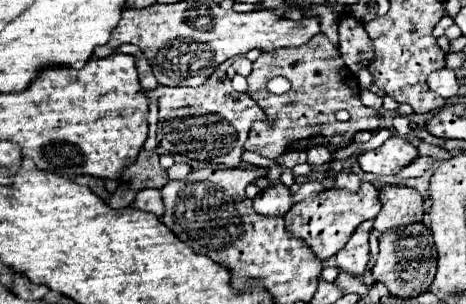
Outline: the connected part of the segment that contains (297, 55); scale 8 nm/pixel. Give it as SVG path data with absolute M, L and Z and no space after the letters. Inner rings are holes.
M316 34L314 38L310 38L310 42L298 48L280 48L262 52L258 60L254 60L252 64L248 84L250 84L248 94L264 110L266 120L252 124L244 150L262 152L264 156L270 156L270 160L276 160L288 150L302 148L304 146L302 142L310 142L310 146L326 142L324 146L328 146L328 150L338 150L342 146L348 146L348 142L356 132L360 130L372 132L380 124L378 112L362 106L356 76L344 66L338 48L334 48L324 34ZM274 76L288 78L292 88L284 94L270 94L266 90L266 84ZM338 110L348 110L350 120L338 122L336 120Z

